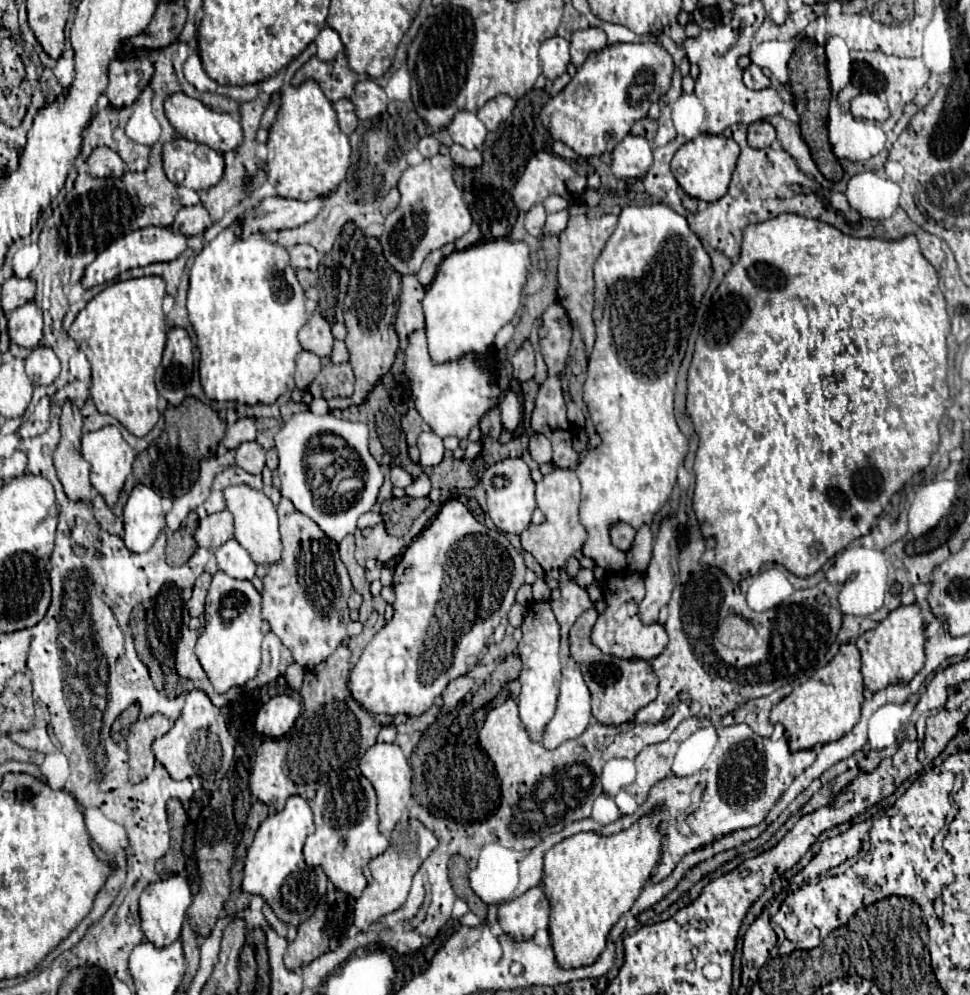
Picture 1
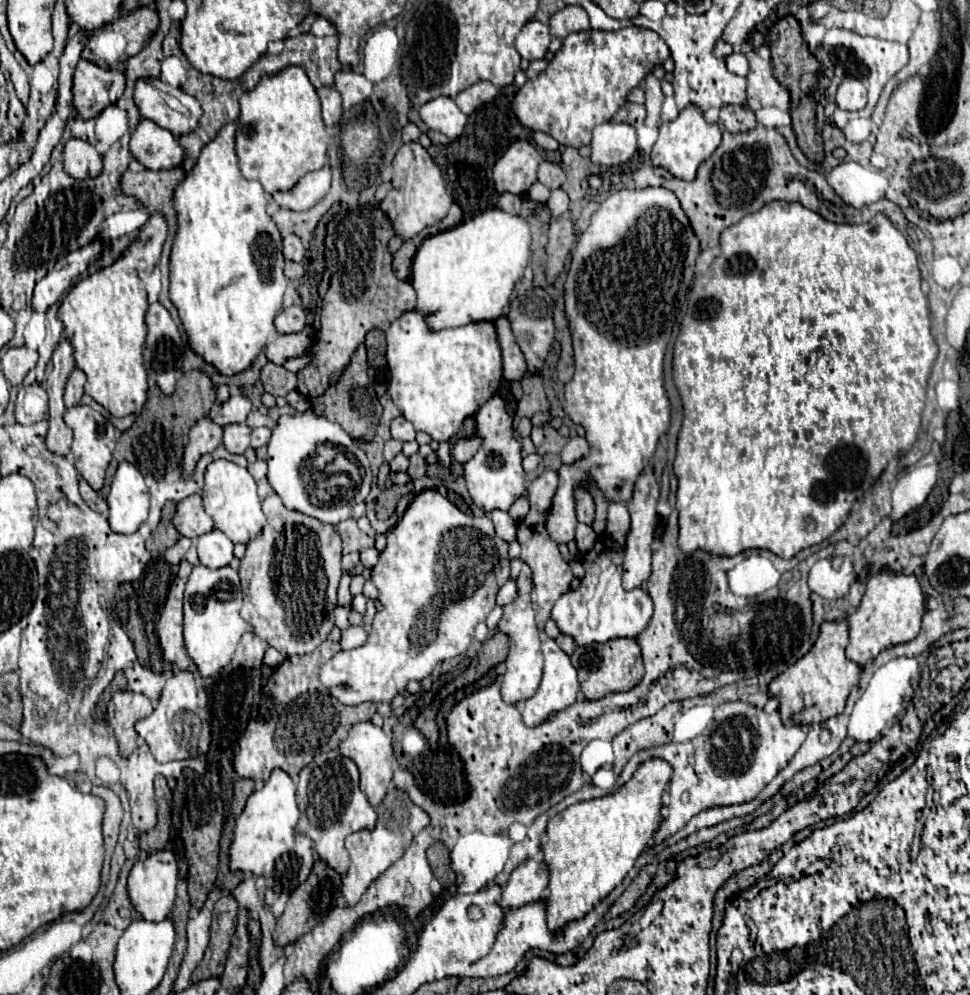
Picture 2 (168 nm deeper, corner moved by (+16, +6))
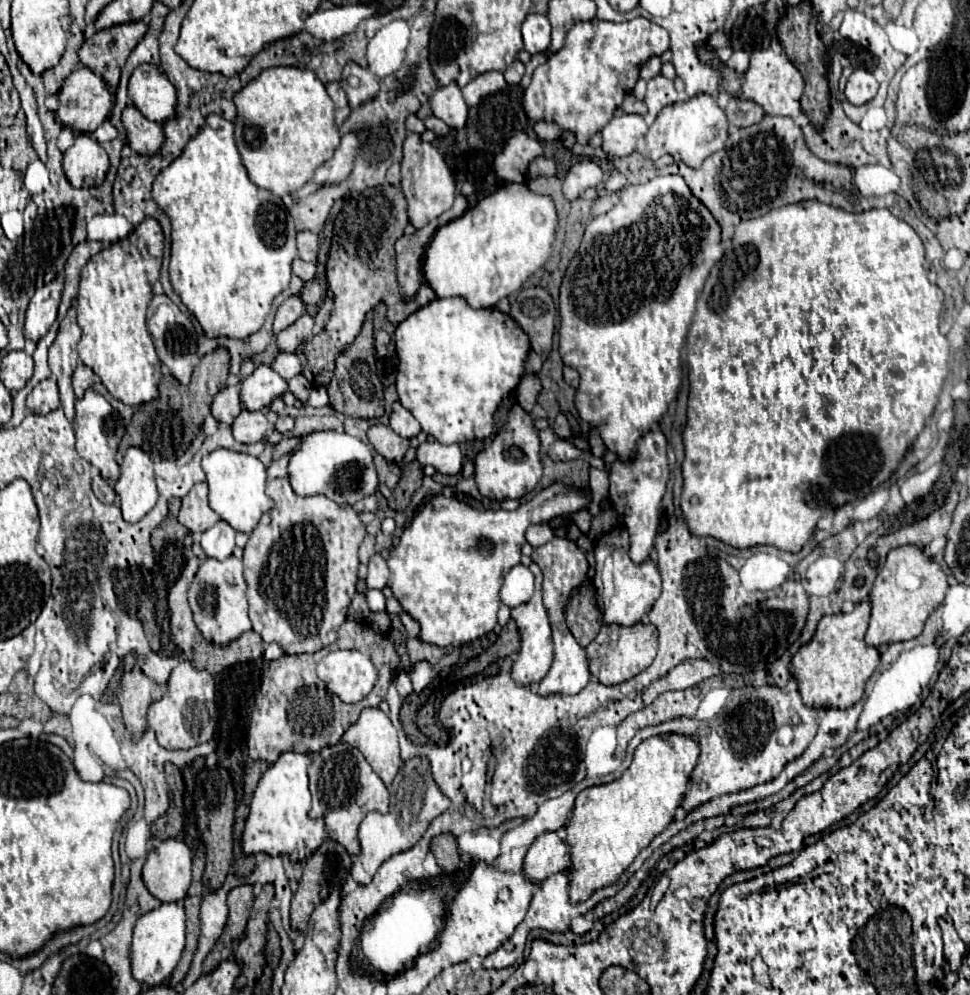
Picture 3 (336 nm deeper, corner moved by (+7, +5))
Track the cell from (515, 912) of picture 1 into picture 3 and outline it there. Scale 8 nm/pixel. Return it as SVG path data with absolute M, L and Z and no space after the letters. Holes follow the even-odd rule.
M543 832L531 844L525 856L523 872L531 882L537 884L559 870L567 870L569 866L571 866L569 844L565 844L565 840L561 840L557 832Z

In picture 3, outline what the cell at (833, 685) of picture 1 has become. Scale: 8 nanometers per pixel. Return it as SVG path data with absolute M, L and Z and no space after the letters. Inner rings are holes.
M863 600L863 602L855 604L855 610L849 612L849 614L823 616L821 622L817 624L815 636L807 644L803 644L799 648L799 652L793 656L793 676L799 682L799 692L801 692L801 698L803 698L805 706L843 710L843 708L849 708L849 706L853 706L855 702L861 700L863 690L865 690L865 682L869 680L869 676L879 666L879 650L865 644L865 630L867 630L869 616L871 616L869 600Z

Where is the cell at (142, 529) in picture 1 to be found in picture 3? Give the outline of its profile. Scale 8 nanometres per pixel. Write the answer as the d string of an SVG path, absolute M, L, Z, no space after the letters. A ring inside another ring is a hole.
M131 446L127 450L115 492L121 498L121 512L127 522L139 522L157 504L153 460L141 448Z

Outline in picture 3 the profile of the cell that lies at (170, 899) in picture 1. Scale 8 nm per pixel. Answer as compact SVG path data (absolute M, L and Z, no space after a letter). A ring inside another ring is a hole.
M177 838L157 844L143 866L143 880L149 892L161 902L179 902L191 884L191 848Z

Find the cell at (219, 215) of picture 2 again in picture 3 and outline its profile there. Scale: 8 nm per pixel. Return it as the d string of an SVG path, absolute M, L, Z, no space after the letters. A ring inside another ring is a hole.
M209 114L205 124L183 148L181 156L163 168L151 190L157 206L171 220L169 276L181 302L195 314L207 336L245 338L263 326L273 298L289 286L291 262L297 254L295 226L279 196L257 188L241 162L233 140L233 122Z

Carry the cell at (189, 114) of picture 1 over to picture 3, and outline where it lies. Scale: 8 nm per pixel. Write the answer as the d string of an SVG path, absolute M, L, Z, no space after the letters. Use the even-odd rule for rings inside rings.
M139 64L129 78L129 98L133 106L149 120L163 124L173 118L177 102L173 84L155 64Z

